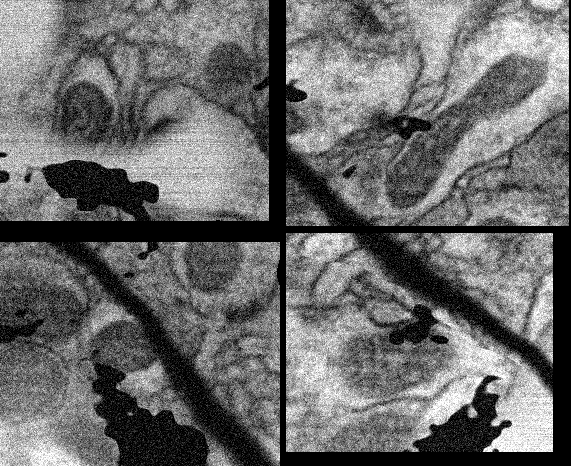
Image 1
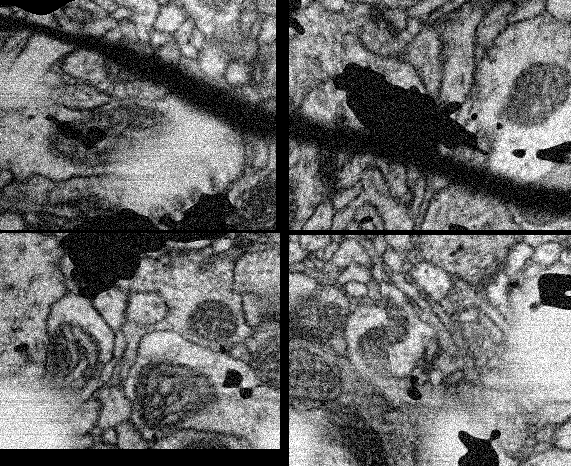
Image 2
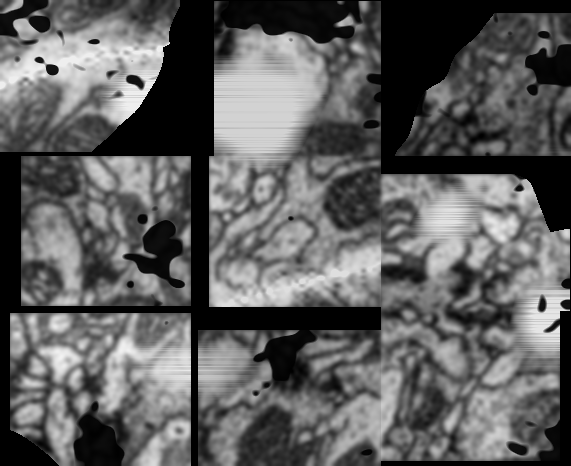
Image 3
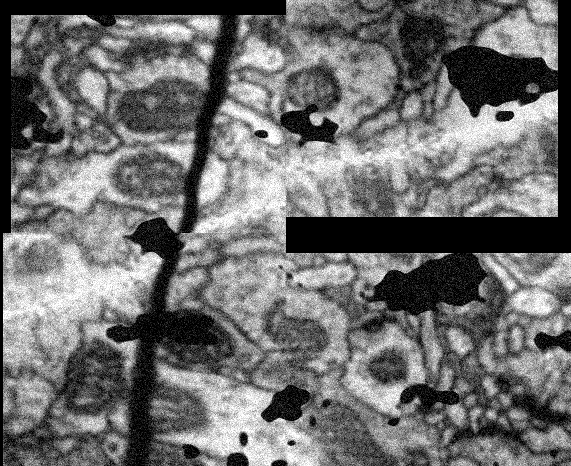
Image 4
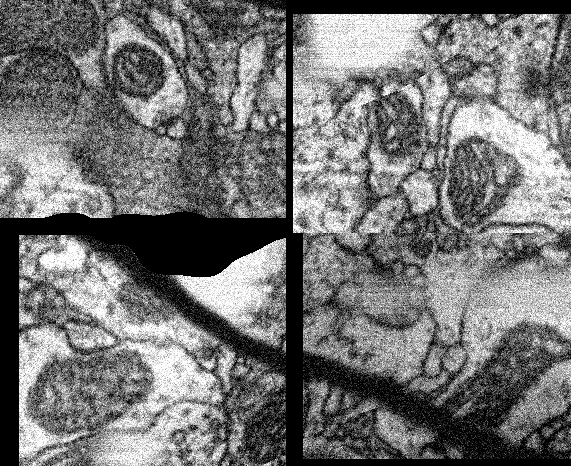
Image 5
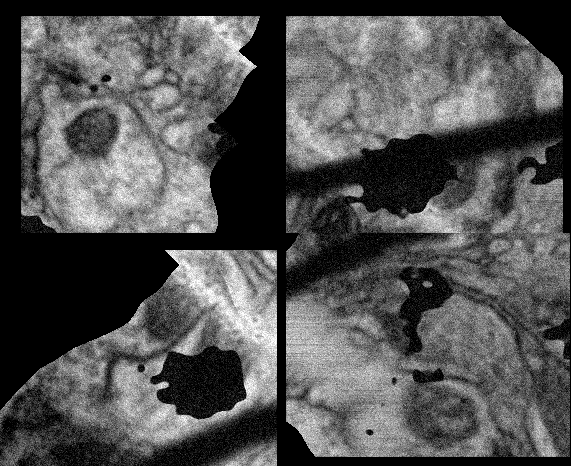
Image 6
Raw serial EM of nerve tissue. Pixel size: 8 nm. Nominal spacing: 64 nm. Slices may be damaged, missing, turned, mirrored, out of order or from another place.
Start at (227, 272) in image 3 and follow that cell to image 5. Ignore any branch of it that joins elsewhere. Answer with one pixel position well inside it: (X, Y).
(435, 85)

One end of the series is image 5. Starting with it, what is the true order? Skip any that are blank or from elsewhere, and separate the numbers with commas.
5, 1, 2, 6, 4, 3

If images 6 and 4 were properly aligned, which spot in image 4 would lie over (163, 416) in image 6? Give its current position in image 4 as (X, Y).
(252, 415)

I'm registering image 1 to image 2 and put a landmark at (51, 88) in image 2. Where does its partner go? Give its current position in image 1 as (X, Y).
(360, 300)

